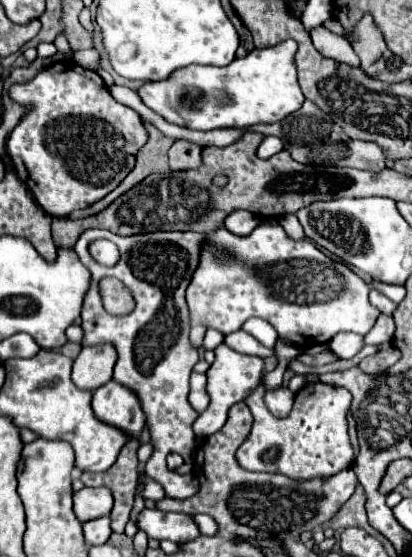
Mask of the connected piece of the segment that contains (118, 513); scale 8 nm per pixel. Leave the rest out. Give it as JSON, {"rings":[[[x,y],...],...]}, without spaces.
{"rings":[[[132,439],[124,445],[122,453],[118,455],[116,463],[102,473],[82,473],[82,483],[86,487],[108,487],[114,493],[114,509],[110,513],[112,519],[112,531],[124,533],[124,525],[128,523],[132,505],[134,505],[134,493],[136,493],[136,451],[140,443],[138,439]]]}

